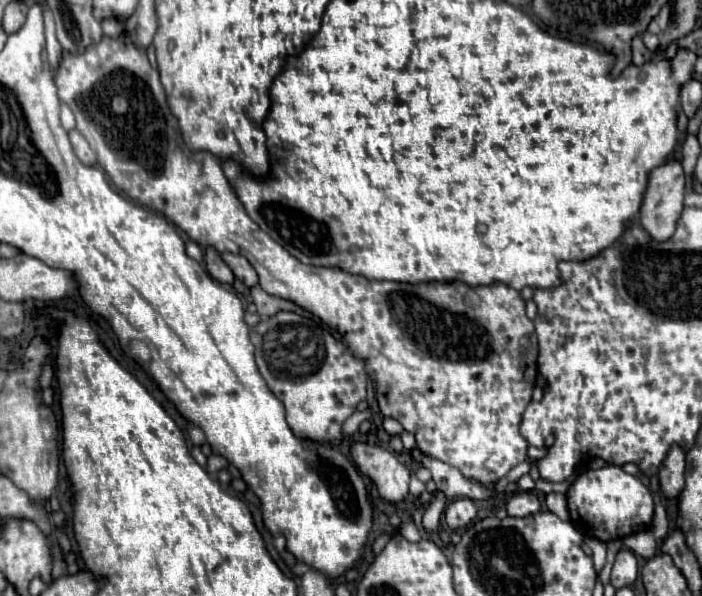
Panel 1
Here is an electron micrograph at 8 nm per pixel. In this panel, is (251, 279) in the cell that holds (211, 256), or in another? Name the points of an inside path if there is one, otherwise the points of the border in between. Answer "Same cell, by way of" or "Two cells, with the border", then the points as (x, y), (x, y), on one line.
Two cells, with the border (220, 253), (223, 262), (227, 263), (227, 266), (229, 266), (229, 268), (233, 271), (233, 274), (236, 276), (236, 282)

